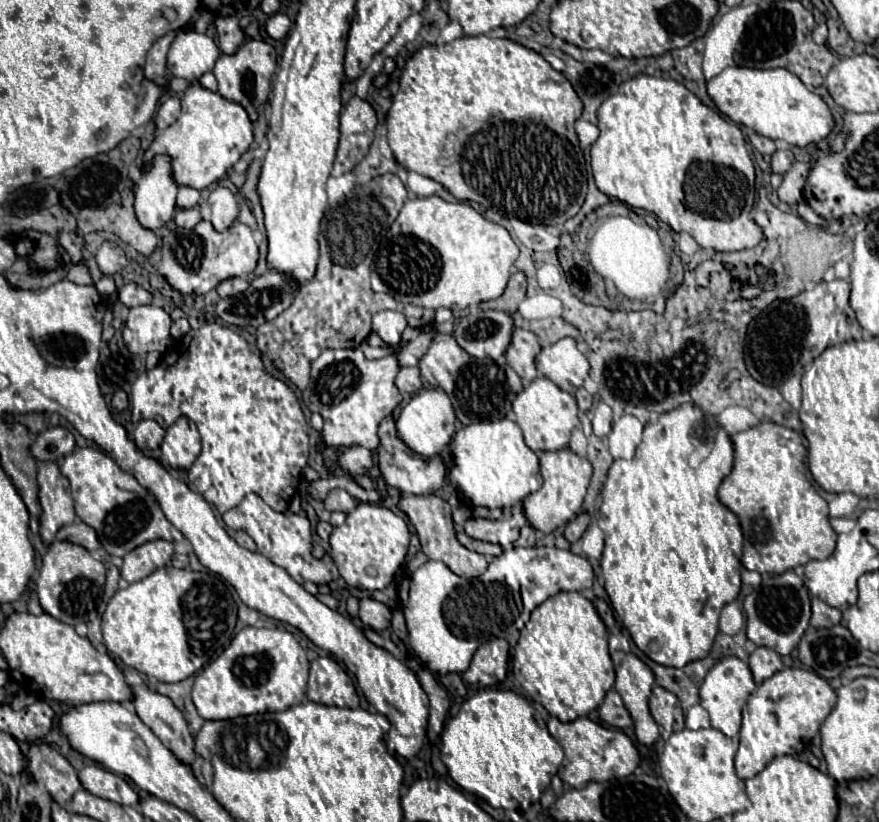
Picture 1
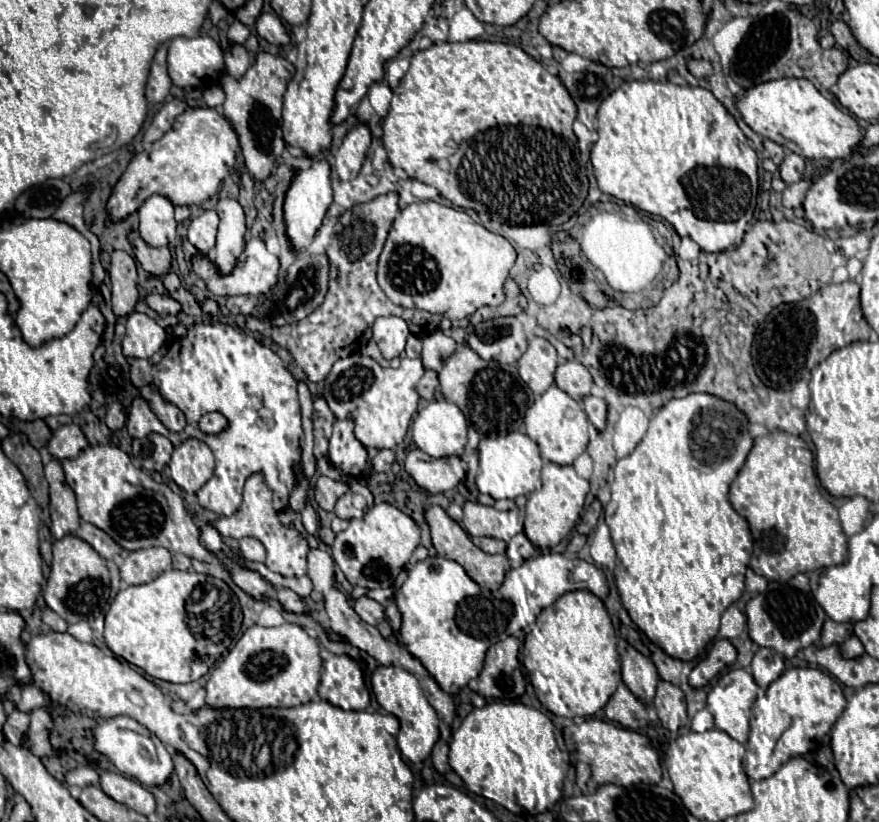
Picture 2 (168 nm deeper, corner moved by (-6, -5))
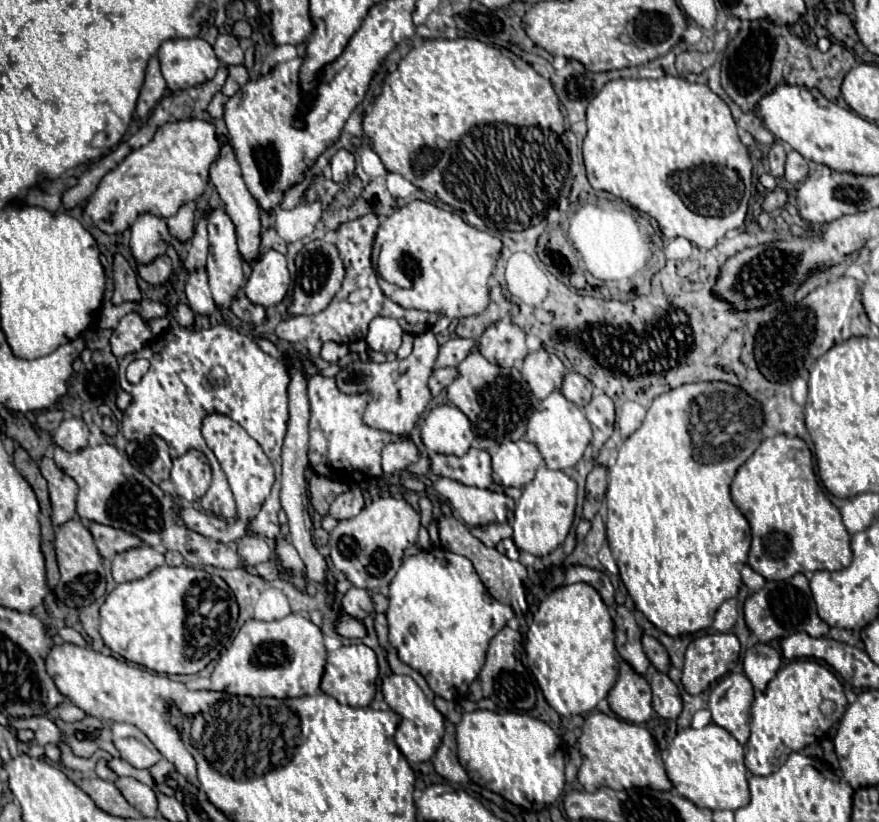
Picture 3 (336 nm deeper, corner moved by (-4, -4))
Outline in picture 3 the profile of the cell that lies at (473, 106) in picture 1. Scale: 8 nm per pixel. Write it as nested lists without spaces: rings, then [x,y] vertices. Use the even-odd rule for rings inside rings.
[[[435,38],[435,40],[423,40],[419,46],[411,48],[405,58],[397,64],[395,72],[389,72],[383,86],[381,94],[375,98],[373,108],[369,114],[363,118],[363,134],[373,142],[373,150],[381,158],[383,166],[387,172],[397,172],[417,188],[421,188],[429,198],[435,198],[451,206],[453,212],[459,212],[465,222],[473,224],[479,230],[525,230],[529,226],[539,224],[545,214],[551,208],[559,208],[563,198],[569,198],[571,192],[571,180],[569,180],[569,152],[567,152],[567,136],[565,136],[565,126],[563,126],[563,114],[559,108],[559,98],[555,96],[555,90],[551,88],[551,82],[547,78],[541,78],[527,62],[523,62],[519,56],[511,54],[505,50],[505,54],[491,46],[483,44],[473,38],[457,38],[457,40],[445,40],[445,38]]]

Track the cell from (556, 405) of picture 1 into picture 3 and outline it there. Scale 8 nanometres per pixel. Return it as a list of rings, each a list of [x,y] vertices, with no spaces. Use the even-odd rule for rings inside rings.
[[[561,392],[549,394],[541,404],[535,408],[529,424],[527,424],[527,438],[539,448],[547,468],[551,470],[565,470],[573,468],[585,454],[589,442],[591,442],[591,426],[573,402],[569,402]]]

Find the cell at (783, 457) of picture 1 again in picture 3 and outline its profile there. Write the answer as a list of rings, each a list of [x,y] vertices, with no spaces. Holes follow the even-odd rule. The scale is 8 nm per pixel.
[[[785,434],[765,438],[753,456],[737,470],[731,482],[731,496],[751,524],[753,540],[747,564],[765,580],[789,580],[799,572],[841,570],[851,564],[851,536],[841,522],[839,510],[821,490],[813,472],[811,450],[801,438],[791,438]]]

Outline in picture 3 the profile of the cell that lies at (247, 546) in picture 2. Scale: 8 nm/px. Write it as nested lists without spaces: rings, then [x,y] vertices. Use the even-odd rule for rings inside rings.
[[[245,534],[239,542],[237,542],[237,554],[249,564],[249,566],[257,566],[261,562],[267,562],[271,558],[271,548],[269,544],[255,534]]]

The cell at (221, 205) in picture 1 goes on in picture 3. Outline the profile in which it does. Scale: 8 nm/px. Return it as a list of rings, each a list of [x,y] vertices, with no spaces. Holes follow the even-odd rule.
[[[217,208],[211,212],[209,218],[209,260],[207,260],[207,272],[209,272],[209,284],[213,292],[213,300],[217,308],[229,308],[239,290],[245,284],[243,276],[243,262],[237,250],[237,238],[235,238],[235,226],[231,224],[231,218],[223,208]]]

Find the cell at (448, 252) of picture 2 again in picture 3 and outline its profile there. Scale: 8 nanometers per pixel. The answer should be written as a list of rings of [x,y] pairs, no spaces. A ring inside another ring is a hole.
[[[413,200],[381,220],[375,248],[379,248],[381,290],[399,306],[439,312],[451,320],[481,314],[487,308],[487,280],[501,252],[501,240],[465,224],[457,214]]]

